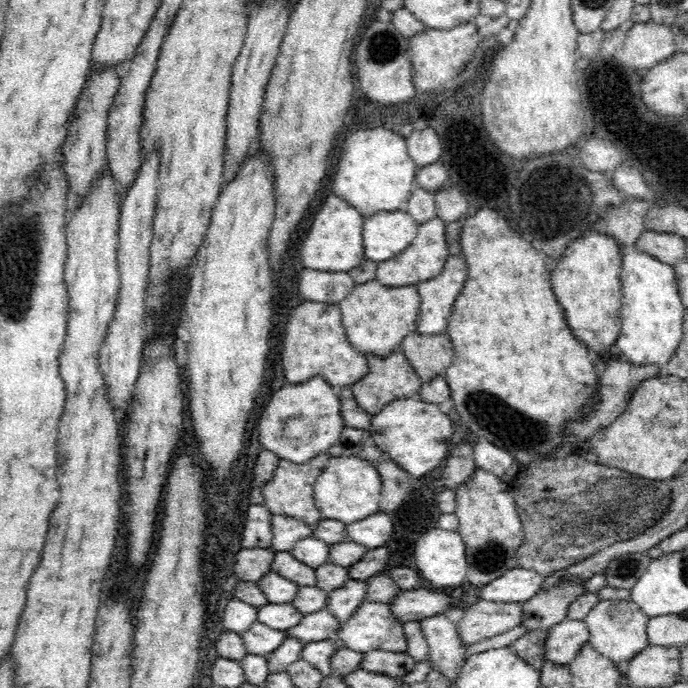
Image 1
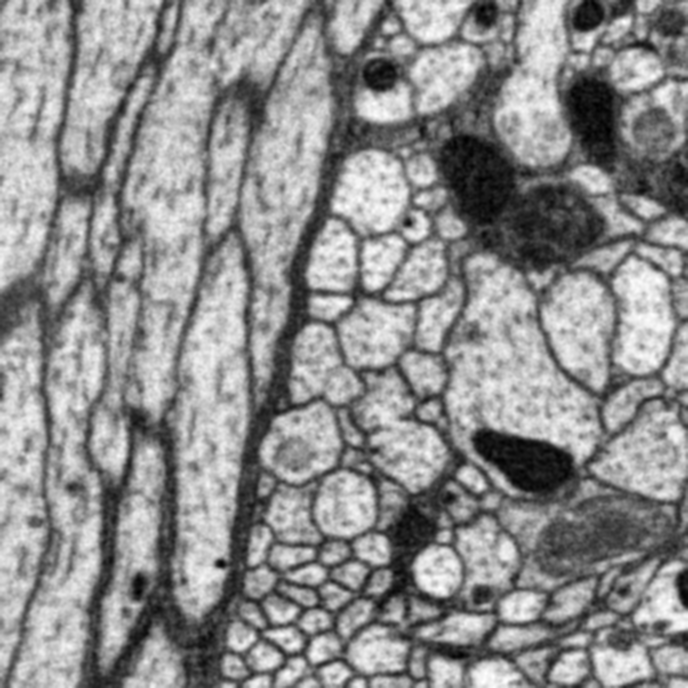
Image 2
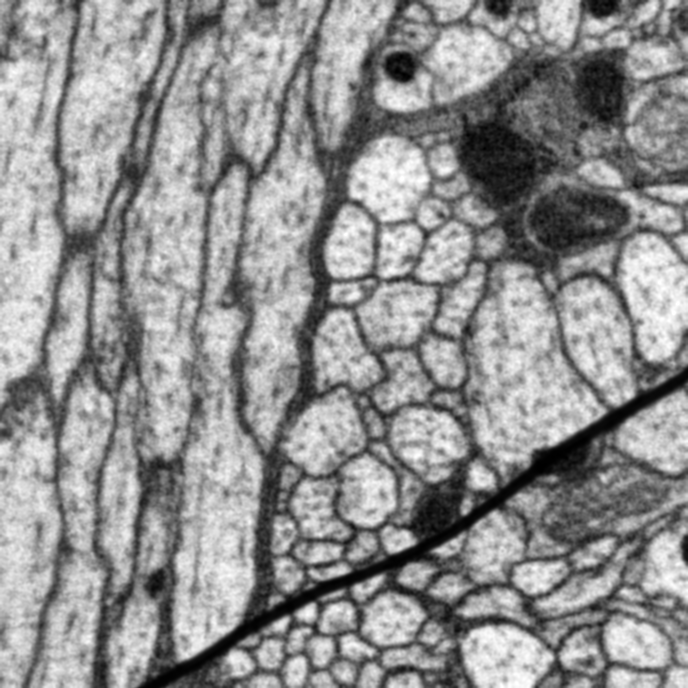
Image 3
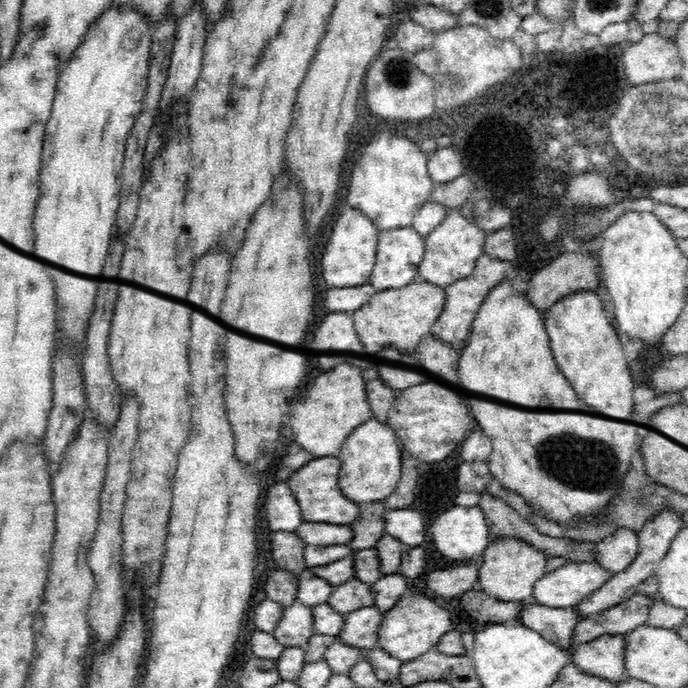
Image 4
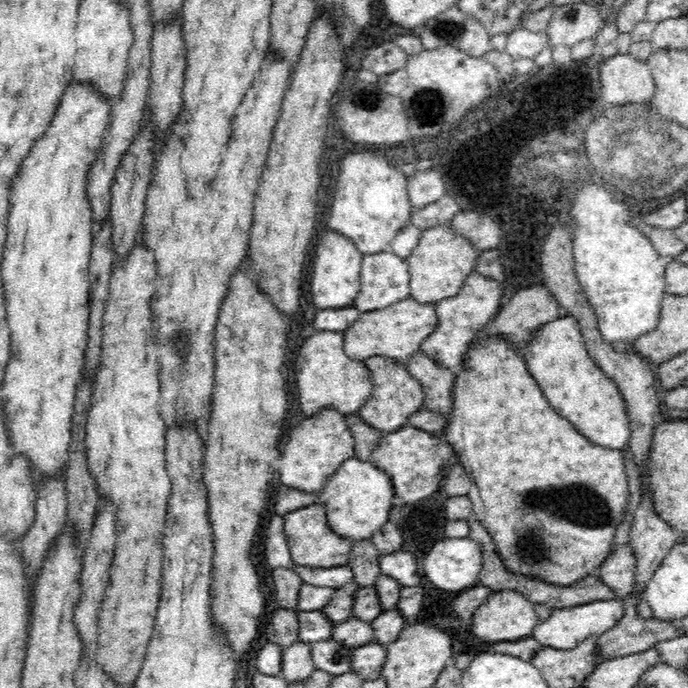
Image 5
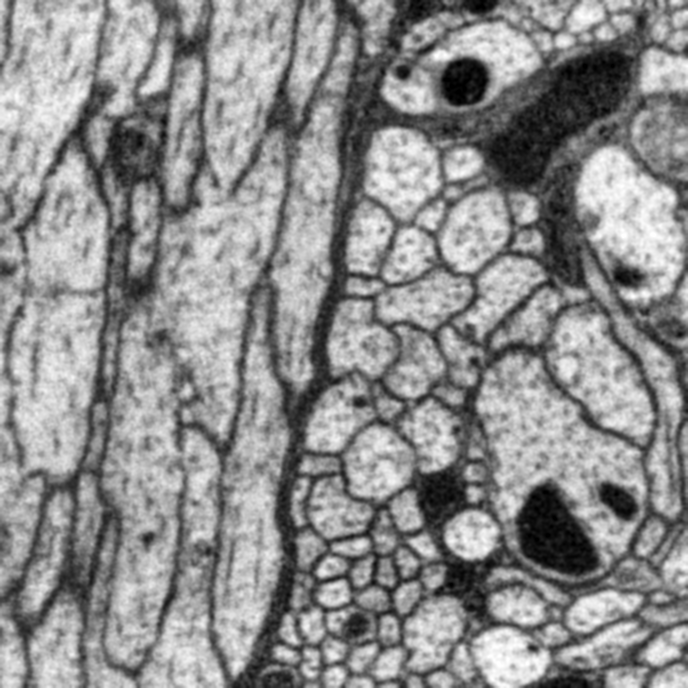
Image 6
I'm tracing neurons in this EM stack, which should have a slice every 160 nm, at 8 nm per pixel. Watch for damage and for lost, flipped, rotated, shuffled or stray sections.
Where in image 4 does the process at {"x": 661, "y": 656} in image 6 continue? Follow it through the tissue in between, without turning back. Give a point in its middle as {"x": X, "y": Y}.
{"x": 605, "y": 657}

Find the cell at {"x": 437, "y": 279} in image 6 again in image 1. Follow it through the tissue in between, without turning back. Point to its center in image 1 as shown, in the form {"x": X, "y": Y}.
{"x": 377, "y": 318}

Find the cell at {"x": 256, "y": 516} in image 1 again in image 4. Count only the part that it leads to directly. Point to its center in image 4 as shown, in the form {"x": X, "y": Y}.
{"x": 283, "y": 514}

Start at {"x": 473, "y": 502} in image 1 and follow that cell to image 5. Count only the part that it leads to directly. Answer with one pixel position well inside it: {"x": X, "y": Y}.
{"x": 505, "y": 616}

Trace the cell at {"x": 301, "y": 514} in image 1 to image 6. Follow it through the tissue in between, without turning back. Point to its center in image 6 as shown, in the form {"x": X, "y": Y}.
{"x": 334, "y": 516}

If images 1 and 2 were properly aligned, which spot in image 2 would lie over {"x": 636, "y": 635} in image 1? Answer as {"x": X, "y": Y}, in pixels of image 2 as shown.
{"x": 628, "y": 654}

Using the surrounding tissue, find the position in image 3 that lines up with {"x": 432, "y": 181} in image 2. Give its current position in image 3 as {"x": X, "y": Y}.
{"x": 445, "y": 167}

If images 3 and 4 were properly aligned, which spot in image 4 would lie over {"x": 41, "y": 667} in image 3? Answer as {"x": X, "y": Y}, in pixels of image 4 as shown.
{"x": 35, "y": 652}

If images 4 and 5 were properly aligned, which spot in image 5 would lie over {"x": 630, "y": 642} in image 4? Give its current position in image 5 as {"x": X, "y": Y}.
{"x": 621, "y": 668}

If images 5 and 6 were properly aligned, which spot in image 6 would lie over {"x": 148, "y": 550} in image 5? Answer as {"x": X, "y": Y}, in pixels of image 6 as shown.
{"x": 161, "y": 510}

